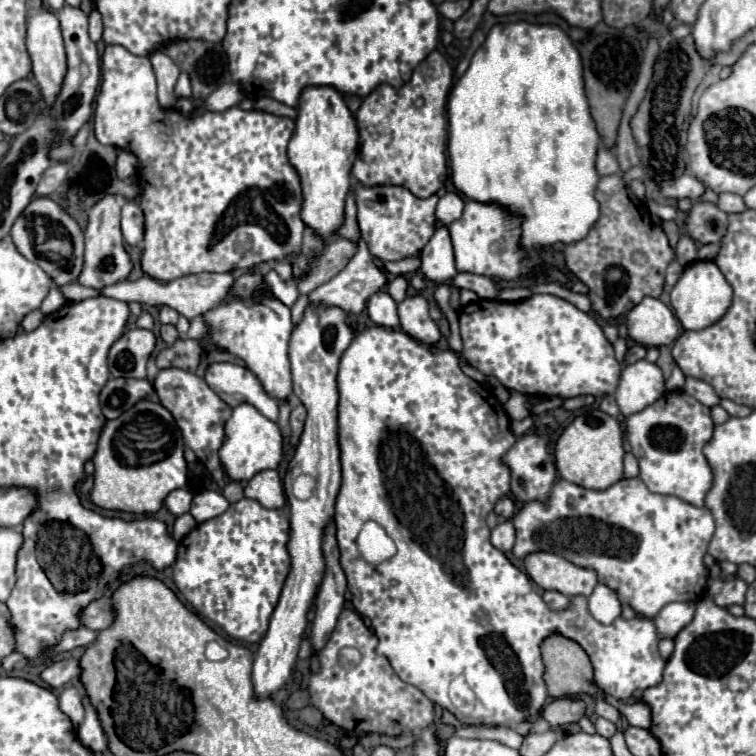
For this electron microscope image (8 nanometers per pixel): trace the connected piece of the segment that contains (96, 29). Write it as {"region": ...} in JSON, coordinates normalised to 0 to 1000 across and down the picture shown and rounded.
{"region":[[[124,11],[124,16],[119,19],[119,53],[122,56],[130,56],[135,50],[135,32],[132,32],[132,19],[127,16],[127,11]]]}

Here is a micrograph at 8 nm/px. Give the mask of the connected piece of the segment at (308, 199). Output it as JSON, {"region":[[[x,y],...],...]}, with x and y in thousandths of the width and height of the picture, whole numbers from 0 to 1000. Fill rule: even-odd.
{"region":[[[437,114],[402,116],[392,156],[392,172],[381,190],[381,212],[399,243],[399,294],[426,320],[442,315],[455,296],[455,262],[463,251],[463,228],[474,198],[474,169],[452,124]]]}

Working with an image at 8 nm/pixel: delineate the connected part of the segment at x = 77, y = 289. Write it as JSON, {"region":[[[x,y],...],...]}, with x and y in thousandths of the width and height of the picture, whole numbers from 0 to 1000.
{"region":[[[93,376],[82,384],[87,389],[87,394],[98,394],[98,397],[111,397],[111,394],[119,394],[119,392],[127,392],[130,386],[124,381],[114,381],[114,378],[101,378],[101,376]]]}

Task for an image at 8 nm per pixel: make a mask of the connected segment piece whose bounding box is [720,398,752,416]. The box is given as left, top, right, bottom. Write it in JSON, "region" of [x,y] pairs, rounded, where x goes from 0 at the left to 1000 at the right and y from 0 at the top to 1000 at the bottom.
{"region":[[[955,529],[952,532],[952,537],[966,548],[966,550],[989,550],[995,542],[989,540],[989,537],[979,537],[979,534],[974,534],[974,532],[968,532],[968,529]]]}

